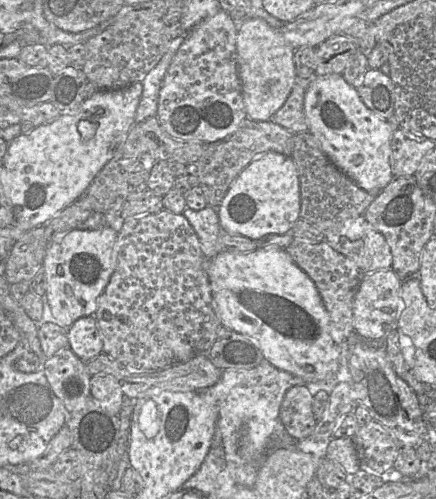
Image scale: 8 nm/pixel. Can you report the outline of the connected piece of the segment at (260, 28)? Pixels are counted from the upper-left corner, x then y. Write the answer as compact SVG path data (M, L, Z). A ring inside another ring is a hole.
M246 18L239 23L236 62L247 118L268 121L283 106L296 83L294 48L261 18Z

